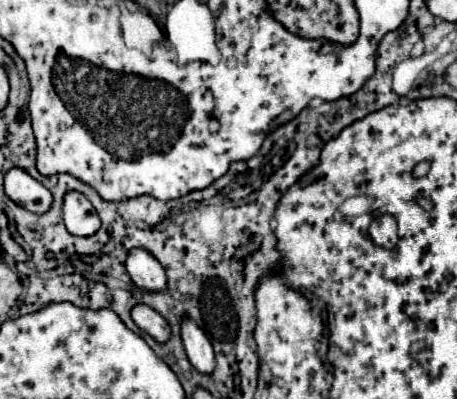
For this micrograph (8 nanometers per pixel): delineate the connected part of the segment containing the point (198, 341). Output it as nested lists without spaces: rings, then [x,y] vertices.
[[[188,315],[182,317],[180,335],[182,335],[186,355],[188,355],[190,363],[194,365],[194,369],[198,369],[200,373],[212,373],[214,371],[212,343],[208,341],[204,331]]]

